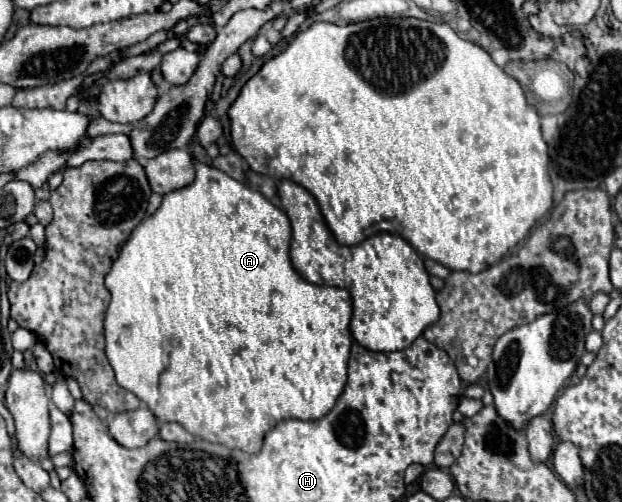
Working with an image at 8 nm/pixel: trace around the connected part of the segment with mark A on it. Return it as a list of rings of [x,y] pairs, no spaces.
[[[195,162],[195,170],[197,170],[197,178],[195,178],[193,184],[189,184],[189,186],[185,186],[185,188],[179,188],[179,190],[175,190],[175,192],[165,194],[161,206],[157,208],[157,212],[151,214],[149,218],[145,218],[145,220],[131,232],[129,240],[125,242],[125,246],[123,246],[121,252],[119,252],[119,258],[113,262],[109,274],[105,276],[105,284],[107,284],[107,288],[109,288],[109,292],[111,292],[111,302],[109,302],[109,306],[107,306],[104,318],[105,354],[109,364],[111,364],[113,370],[115,370],[117,384],[119,384],[121,388],[133,392],[139,400],[143,400],[143,402],[149,406],[149,410],[157,416],[159,422],[177,422],[177,424],[181,424],[187,432],[191,432],[193,436],[199,436],[199,438],[203,438],[203,440],[207,440],[207,442],[217,442],[217,444],[223,444],[223,446],[227,446],[227,448],[239,448],[239,450],[243,450],[243,452],[247,452],[247,454],[257,454],[257,452],[261,450],[261,446],[263,446],[265,434],[267,434],[269,430],[273,430],[273,426],[275,426],[279,420],[287,420],[287,418],[317,420],[317,418],[323,418],[323,416],[335,406],[335,402],[337,402],[337,398],[339,398],[339,394],[343,392],[345,382],[347,382],[348,360],[353,343],[349,329],[352,317],[351,296],[349,296],[349,292],[347,292],[345,288],[309,284],[307,280],[303,280],[303,278],[293,270],[291,260],[289,260],[289,240],[291,240],[291,224],[289,224],[289,218],[287,218],[287,214],[285,214],[283,210],[275,208],[261,192],[247,188],[245,184],[233,180],[231,176],[227,176],[225,172],[221,172],[221,170],[213,168],[213,166],[205,166],[205,164],[201,164],[201,162]]]

